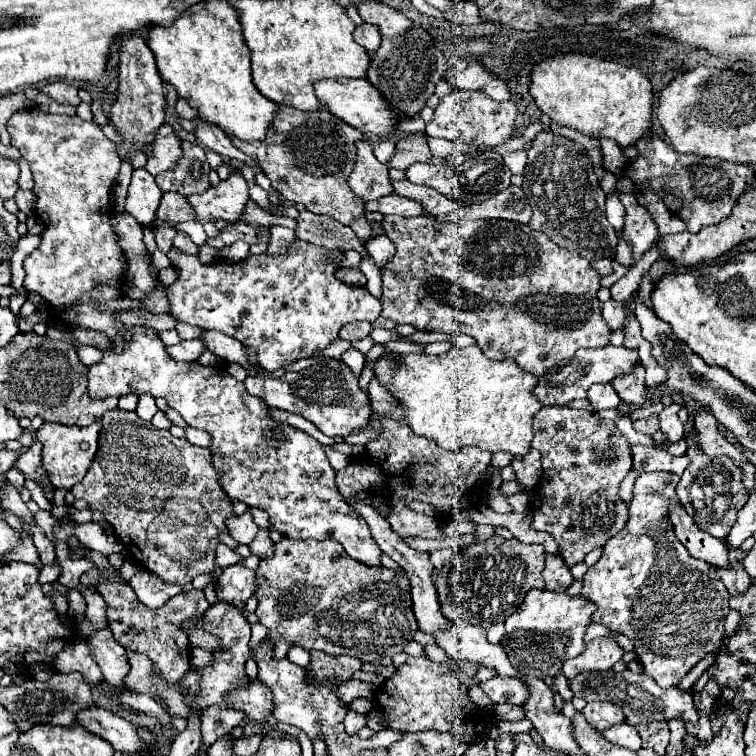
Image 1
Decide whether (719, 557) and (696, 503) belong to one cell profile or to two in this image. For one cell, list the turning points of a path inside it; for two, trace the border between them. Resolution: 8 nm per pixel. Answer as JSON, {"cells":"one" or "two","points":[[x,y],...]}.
{"cells":"two","points":[[678,503],[684,506],[685,512],[692,517],[697,528],[710,533],[717,540],[725,542]]}

